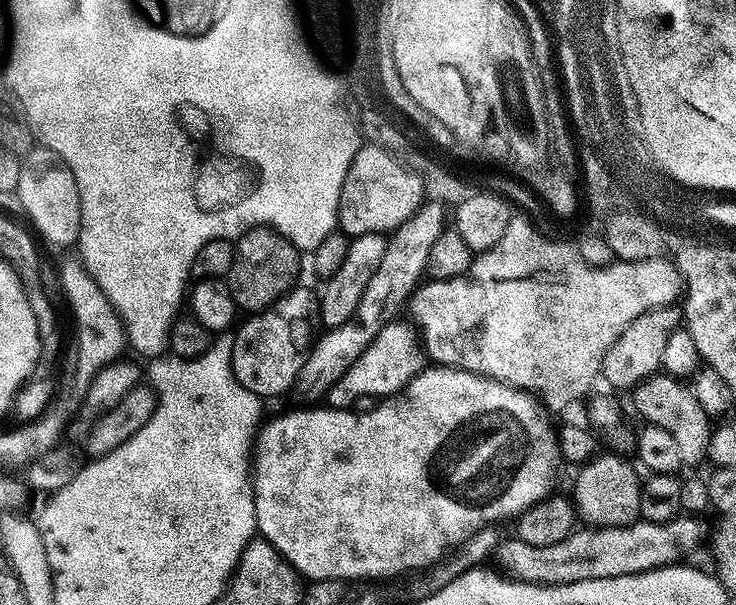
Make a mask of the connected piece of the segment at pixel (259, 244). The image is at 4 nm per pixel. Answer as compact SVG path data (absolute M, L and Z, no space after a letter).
M251 228L240 235L235 245L234 262L226 283L237 309L244 311L245 308L248 314L262 312L297 283L296 271L300 268L302 256L282 234L272 228Z

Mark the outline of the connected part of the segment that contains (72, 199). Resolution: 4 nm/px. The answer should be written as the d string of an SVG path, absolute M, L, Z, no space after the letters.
M36 148L21 161L15 195L46 241L56 246L66 246L73 245L79 239L81 210L77 184L72 172L56 161L51 151Z

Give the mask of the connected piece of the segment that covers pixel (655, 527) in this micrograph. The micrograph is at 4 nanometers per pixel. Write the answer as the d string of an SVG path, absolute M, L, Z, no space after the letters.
M681 514L675 520L666 522L650 522L635 519L631 524L618 526L580 526L562 542L554 542L554 546L530 546L519 538L505 539L498 549L498 557L510 568L515 575L532 584L569 584L570 582L586 582L594 578L618 578L639 572L649 572L655 568L671 568L679 565L691 552L700 548L704 540L703 519L692 514Z

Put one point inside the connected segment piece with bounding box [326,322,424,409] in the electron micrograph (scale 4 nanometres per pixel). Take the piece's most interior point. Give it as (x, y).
(391, 360)

